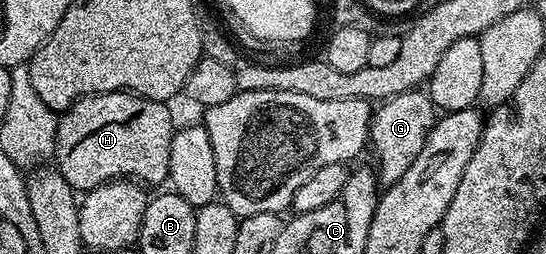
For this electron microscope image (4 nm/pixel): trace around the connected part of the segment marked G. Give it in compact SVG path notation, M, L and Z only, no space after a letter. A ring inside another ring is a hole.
M415 89L394 95L383 100L375 108L372 116L370 143L376 146L376 163L378 179L381 184L391 185L398 182L402 173L414 165L414 157L422 153L422 145L426 145L426 137L436 124L438 108L432 103L432 98L423 90Z

